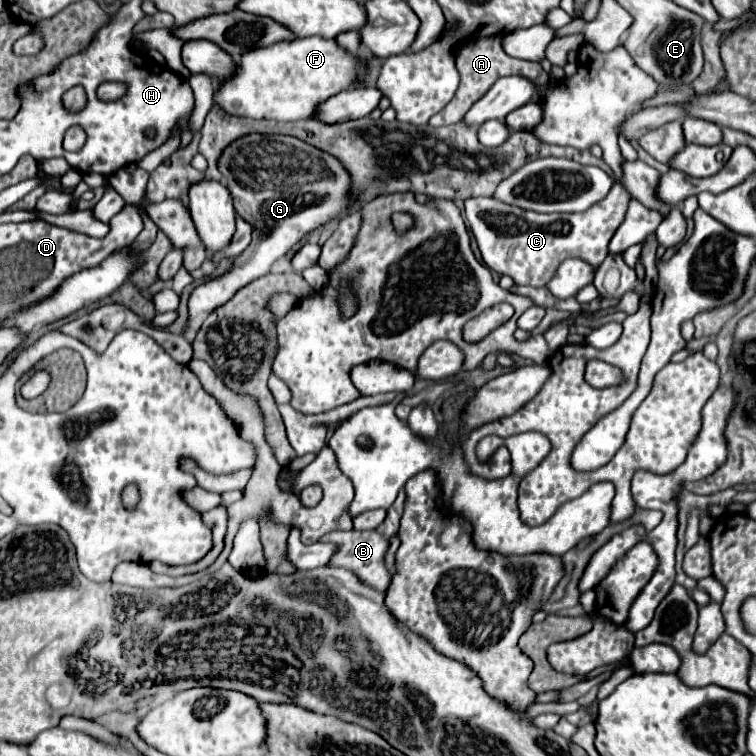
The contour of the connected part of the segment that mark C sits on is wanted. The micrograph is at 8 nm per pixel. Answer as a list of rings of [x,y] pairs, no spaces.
[[[614,183],[608,197],[592,205],[584,213],[532,213],[492,197],[470,197],[466,199],[466,219],[470,223],[472,235],[482,253],[482,261],[500,275],[508,275],[516,285],[530,285],[534,289],[534,303],[564,313],[578,312],[581,304],[574,297],[561,300],[554,297],[546,285],[554,277],[556,269],[564,259],[582,257],[590,265],[600,267],[608,255],[608,243],[614,231],[624,221],[624,213],[630,201],[628,189]]]

